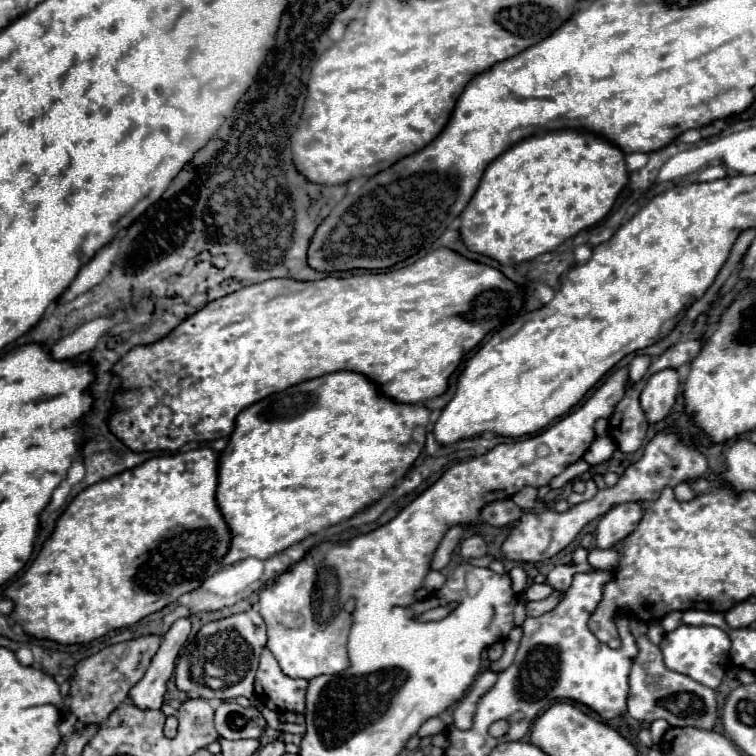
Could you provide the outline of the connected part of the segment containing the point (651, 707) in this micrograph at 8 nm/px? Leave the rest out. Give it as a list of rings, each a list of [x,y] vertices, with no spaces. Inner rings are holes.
[[[636,618],[630,620],[630,632],[638,644],[638,656],[632,662],[630,672],[630,692],[626,710],[634,720],[652,722],[656,718],[664,718],[670,726],[694,726],[694,728],[712,728],[716,722],[716,694],[712,688],[684,676],[672,672],[664,666],[660,648],[654,646],[646,636],[646,624]]]

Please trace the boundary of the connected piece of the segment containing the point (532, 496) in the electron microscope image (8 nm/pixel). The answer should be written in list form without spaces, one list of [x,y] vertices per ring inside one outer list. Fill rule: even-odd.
[[[524,488],[524,490],[516,492],[516,494],[512,496],[512,502],[514,502],[516,506],[520,506],[522,510],[536,510],[536,508],[542,506],[540,502],[536,502],[536,490],[534,490],[534,488]]]

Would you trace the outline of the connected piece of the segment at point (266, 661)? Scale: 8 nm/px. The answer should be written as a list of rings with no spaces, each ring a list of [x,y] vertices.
[[[268,648],[262,650],[254,688],[258,700],[264,706],[276,712],[304,714],[306,686],[308,686],[306,680],[294,680],[280,670],[276,658],[270,654]]]

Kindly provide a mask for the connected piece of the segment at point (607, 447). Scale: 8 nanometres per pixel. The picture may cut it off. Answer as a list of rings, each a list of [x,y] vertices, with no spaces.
[[[604,436],[604,438],[596,438],[594,442],[592,442],[592,446],[586,450],[586,454],[584,454],[584,462],[588,462],[590,466],[596,466],[596,464],[600,464],[600,462],[606,462],[612,454],[614,454],[614,450],[616,450],[616,444],[608,438],[608,436]]]

